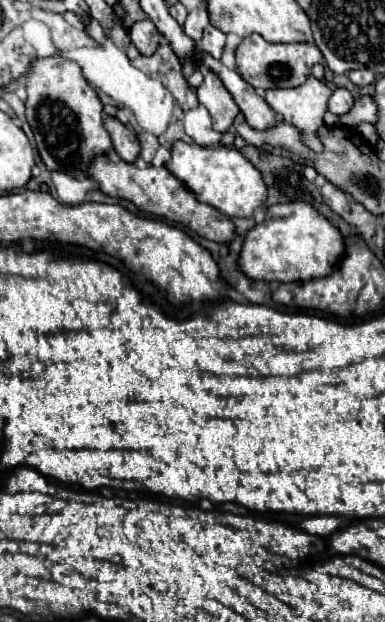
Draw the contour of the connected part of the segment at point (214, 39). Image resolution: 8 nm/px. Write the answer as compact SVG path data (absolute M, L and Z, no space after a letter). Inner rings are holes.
M208 25L204 29L204 37L200 41L196 41L196 53L208 53L214 59L220 59L224 45L226 45L226 35L218 27Z

